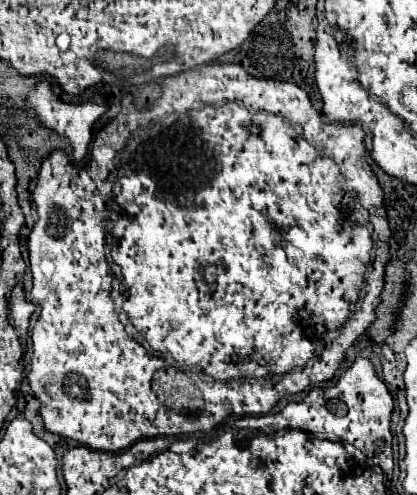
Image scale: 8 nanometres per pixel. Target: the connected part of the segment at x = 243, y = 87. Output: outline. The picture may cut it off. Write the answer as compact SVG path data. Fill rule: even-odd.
M206 64L206 66L200 66L200 68L192 68L192 70L189 70L189 71L186 71L186 72L183 72L183 73L181 73L181 74L180 74L180 75L178 75L178 76L175 76L175 77L168 77L168 78L164 78L164 79L160 79L160 85L161 85L161 88L162 88L162 82L164 82L164 80L166 80L166 84L164 84L164 92L166 92L166 96L164 96L164 100L166 100L166 98L172 98L172 102L174 102L174 100L176 100L176 110L166 110L166 106L162 106L162 102L160 102L160 104L156 104L156 108L154 108L154 110L150 110L150 118L142 118L142 122L140 122L140 126L138 126L138 130L136 130L136 132L134 132L134 126L132 126L132 130L128 130L128 128L122 128L122 126L126 126L126 124L122 124L122 120L124 120L124 116L122 116L122 114L126 114L126 112L124 112L124 110L122 110L122 112L120 112L120 114L118 114L118 116L116 116L116 118L114 118L114 120L110 120L110 122L108 122L108 123L107 123L107 124L106 124L106 126L104 126L104 128L102 128L102 130L98 130L98 132L97 132L97 133L96 133L96 135L95 135L95 138L94 138L94 139L93 139L93 143L92 143L92 154L90 154L90 156L88 156L88 160L84 160L84 162L72 162L72 160L68 160L68 156L66 156L66 152L64 152L64 150L52 150L52 152L50 152L50 154L48 154L48 156L46 156L46 158L44 158L44 162L42 162L42 166L40 166L40 172L38 172L38 184L36 184L36 190L34 190L34 194L32 194L32 198L34 198L34 204L36 204L36 206L38 206L38 214L40 214L40 218L38 218L38 222L36 222L36 226L34 226L34 230L32 230L32 234L30 234L30 238L28 238L28 252L30 252L30 268L32 268L32 274L34 274L34 288L32 288L32 300L34 300L34 302L36 302L36 304L38 304L38 306L40 306L40 320L36 320L36 324L34 324L34 328L32 328L32 348L34 348L34 354L32 354L32 360L30 360L30 364L32 364L32 370L30 370L30 376L28 376L28 380L30 380L30 386L32 386L32 390L34 390L34 394L36 394L36 398L38 398L38 400L40 400L40 404L42 404L42 408L40 408L40 414L42 414L42 420L44 420L44 426L46 426L46 430L50 430L50 432L54 432L54 434L60 434L60 436L66 436L66 438L72 438L72 440L76 440L76 442L80 442L80 444L84 444L84 446L88 446L88 448L92 448L92 450L100 450L100 452L118 452L118 450L124 450L124 448L128 448L128 446L132 446L132 444L134 444L134 442L138 442L138 440L144 440L144 438L158 438L158 436L178 436L178 434L192 434L192 432L210 432L210 430L212 430L212 428L214 428L214 426L216 426L216 424L220 424L220 422L222 422L222 420L224 420L224 418L226 418L226 416L230 416L230 414L238 414L238 416L256 416L256 414L266 414L266 412L270 412L270 410L272 410L272 408L274 408L274 406L276 406L276 404L278 404L278 400L280 400L280 398L282 398L282 396L286 396L286 394L296 394L296 392L302 392L302 390L304 390L304 388L308 388L308 386L316 386L316 384L320 384L320 382L326 382L326 380L332 380L332 378L334 378L334 374L336 374L336 370L338 370L338 368L340 368L340 364L342 364L342 362L344 362L344 360L346 360L346 350L348 350L348 348L350 348L350 346L352 346L352 342L354 342L354 340L356 340L356 338L358 338L358 336L360 336L360 334L362 334L362 332L364 332L364 330L366 330L366 328L368 328L368 326L370 326L370 324L372 324L372 322L370 322L370 316L374 316L374 308L376 308L376 306L378 306L378 296L380 296L380 292L382 292L382 286L384 286L384 268L386 268L386 264L388 264L388 260L390 260L390 252L388 252L388 250L390 250L390 246L388 246L388 240L390 240L390 234L392 234L392 232L390 232L390 226L388 226L388 218L386 218L386 208L384 208L384 192L382 192L382 188L380 188L380 184L378 184L378 180L376 180L376 176L374 176L374 172L372 172L372 168L370 168L370 166L368 166L368 162L366 162L366 146L364 146L364 138L366 138L366 134L364 134L364 130L362 130L362 128L360 128L360 126L352 126L352 124L348 124L348 126L336 126L336 124L326 124L326 122L322 122L322 118L320 118L320 114L318 114L318 112L316 112L316 110L314 110L314 108L312 108L312 104L310 104L310 98L308 98L308 94L306 94L306 92L304 92L304 90L302 90L302 88L298 88L298 86L296 86L296 84L290 84L290 82L274 82L274 80L262 80L262 78L254 78L254 76L250 76L250 74L246 74L246 72L244 72L244 70L242 70L242 66L238 66L238 64ZM292 124L294 124L294 126L296 126L296 124L298 124L298 126L302 126L302 132L304 132L304 136L302 136L302 134L298 134L298 132L296 132L296 128L294 128L294 126L292 126ZM342 174L344 174L344 176L346 176L346 178L348 178L348 182L350 182L350 186L352 186L352 190L354 190L354 194L356 194L356 196L358 196L358 198L360 198L360 202L362 202L362 206L364 206L364 208L366 208L366 210L368 210L368 214L370 214L370 222L376 222L376 228L374 228L374 236L376 236L376 238L378 238L378 246L382 246L382 256L378 256L378 258L376 258L376 262L372 262L372 266L370 266L370 268L368 268L368 272L366 272L366 262L370 262L370 260L372 260L372 252L374 252L374 240L372 240L372 230L370 230L370 226L368 226L368 224L360 224L360 222L348 222L348 216L350 216L350 210L348 210L348 206L350 206L350 204L352 204L352 202L354 202L354 198L352 198L352 194L350 194L350 192L348 192L348 188L346 188L346 186L344 186L344 184L342 184L342 182L344 182L344 176L342 176ZM113 196L114 196L114 204L116 204L116 206L118 206L118 210L120 210L120 214L118 214L118 216L116 216L116 218L112 218L112 220L110 220L110 224L108 224L108 232L110 232L110 236L112 236L112 238L110 238L110 258L112 258L112 270L114 270L114 274L116 274L116 278L118 278L118 282L120 282L120 290L124 290L124 298L122 298L122 300L124 300L124 302L122 302L122 310L124 310L124 312L126 312L126 314L128 314L128 322L130 322L130 324L132 324L132 326L134 326L134 328L136 328L136 330L138 330L138 334L142 334L142 332L144 332L144 338L146 338L146 342L148 342L148 344L150 344L150 348L152 348L152 350L154 350L154 352L158 352L158 354L162 354L162 356L166 356L166 354L170 354L170 356L172 356L172 358L174 358L174 362L176 362L176 366L178 366L178 368L184 368L184 370L200 370L200 372L204 372L204 374L208 374L208 376L212 376L212 378L214 378L214 380L212 380L212 378L210 378L210 380L206 380L206 378L204 378L204 376L202 376L202 374L194 374L194 372L192 372L192 374L188 374L188 372L182 372L182 370L178 370L178 368L174 368L174 366L170 366L170 364L168 364L168 362L166 362L166 360L164 360L164 358L162 358L162 356L156 356L156 354L150 354L150 352L146 352L146 350L144 350L144 348L142 348L142 346L140 346L140 344L138 344L138 342L136 342L136 340L132 340L132 338L130 338L130 336L128 336L128 334L126 334L126 330L124 330L124 326L122 326L122 324L120 324L120 322L118 322L118 316L116 316L116 312L114 312L114 304L112 304L112 298L111 298L111 290L112 290L112 282L113 282L113 279L114 279L114 277L113 277L113 275L112 275L112 274L111 274L111 273L110 273L110 270L108 270L108 262L106 262L106 252L104 252L104 240L106 240L106 220L108 220L108 216L109 216L109 214L111 214L111 213L112 213L112 211L111 211L111 209L110 209L110 207L111 207L111 205L112 205L112 204L113 204L113 201L110 201L110 200L112 200L112 199L113 199ZM364 272L366 272L366 276L370 276L370 282L368 282L368 284L366 284L366 288L364 288L364 290L366 290L366 294L364 294L364 298L362 298L362 302L360 302L360 308L358 308L358 314L354 314L354 316L352 316L352 318L350 318L350 320L348 320L348 316L350 316L350 314L352 314L352 312L354 312L354 308L356 308L356 302L358 302L358 294L360 294L360 290L362 290L362 282L364 282ZM326 334L328 334L328 344L326 344L326 348L324 348L324 356L322 356L322 358L320 358L320 360L316 360L316 362L314 362L314 364L312 364L312 366L306 366L306 364L308 364L308 360L312 360L312 358L316 358L316 354L318 354L318 352L320 352L320 346L322 346L322 340L324 340L324 336L326 336ZM278 374L286 374L286 378L280 378L280 380L278 380L278 382L266 382L266 384L260 384L260 382L256 382L256 384L254 384L254 382L246 382L246 380L268 380L268 378L272 378L272 376L278 376Z

